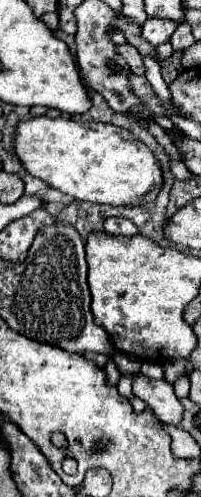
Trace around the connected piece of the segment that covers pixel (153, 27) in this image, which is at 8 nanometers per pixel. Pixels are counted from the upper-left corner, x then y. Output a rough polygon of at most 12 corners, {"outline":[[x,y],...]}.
{"outline":[[149,18],[143,38],[153,46],[169,42],[175,32],[173,20]]}

